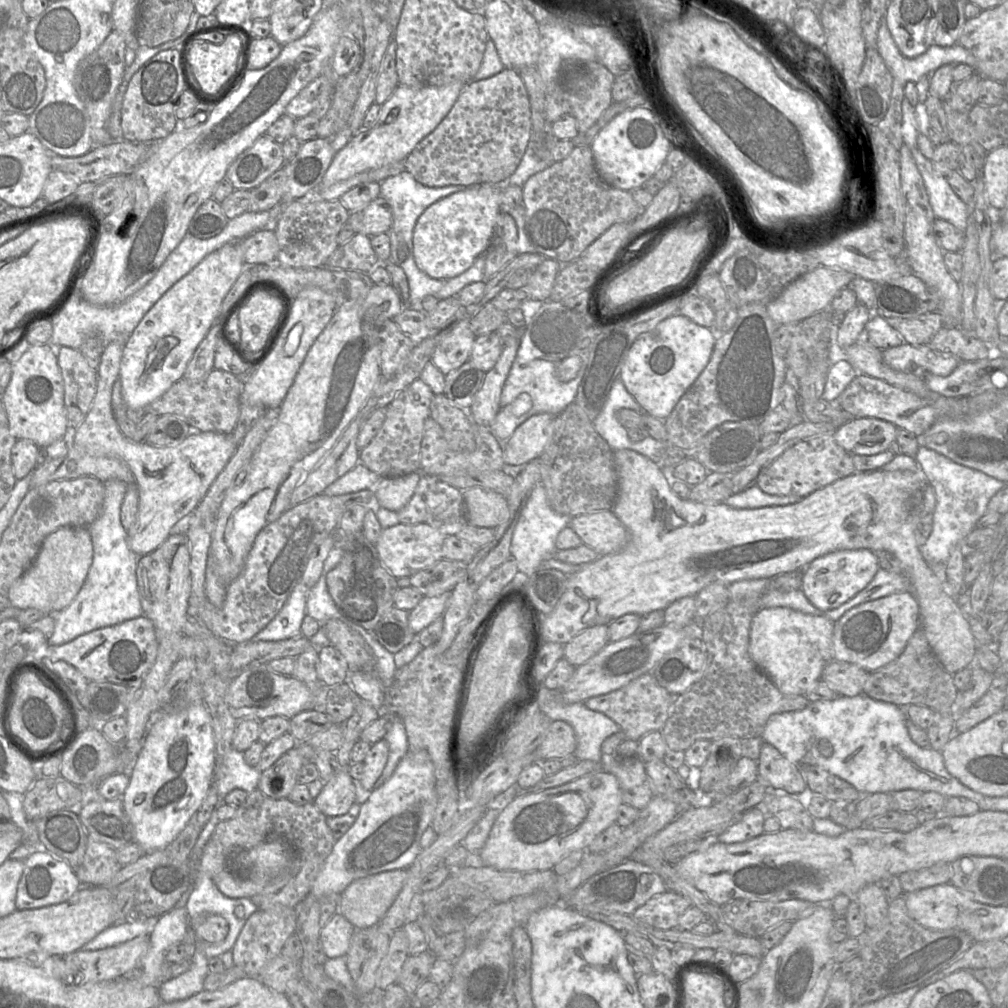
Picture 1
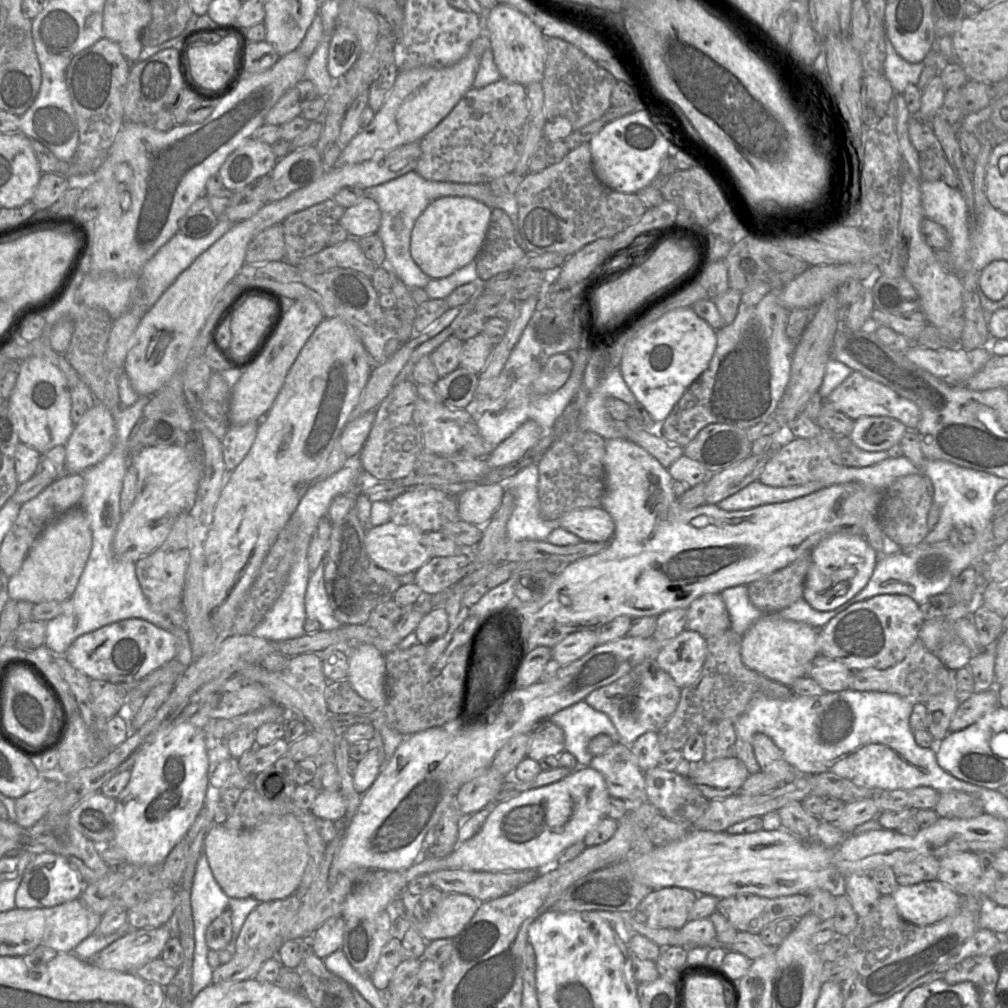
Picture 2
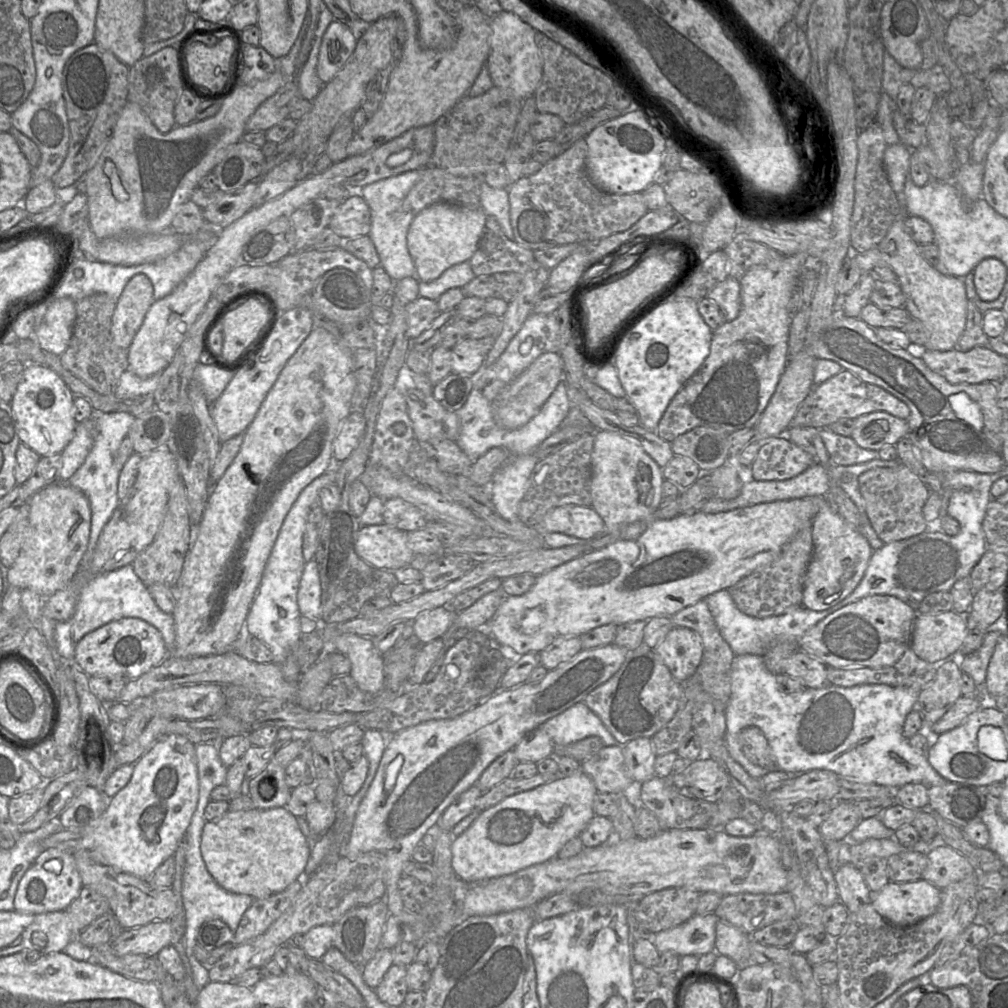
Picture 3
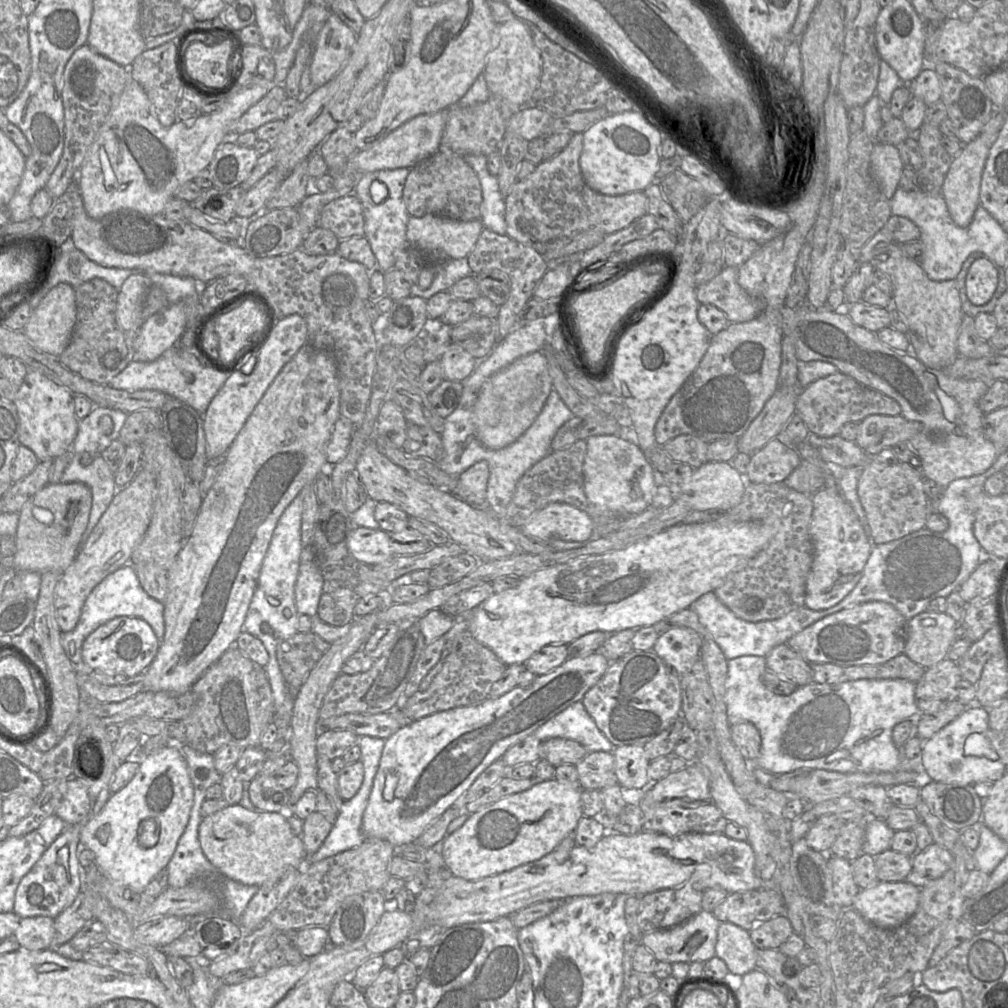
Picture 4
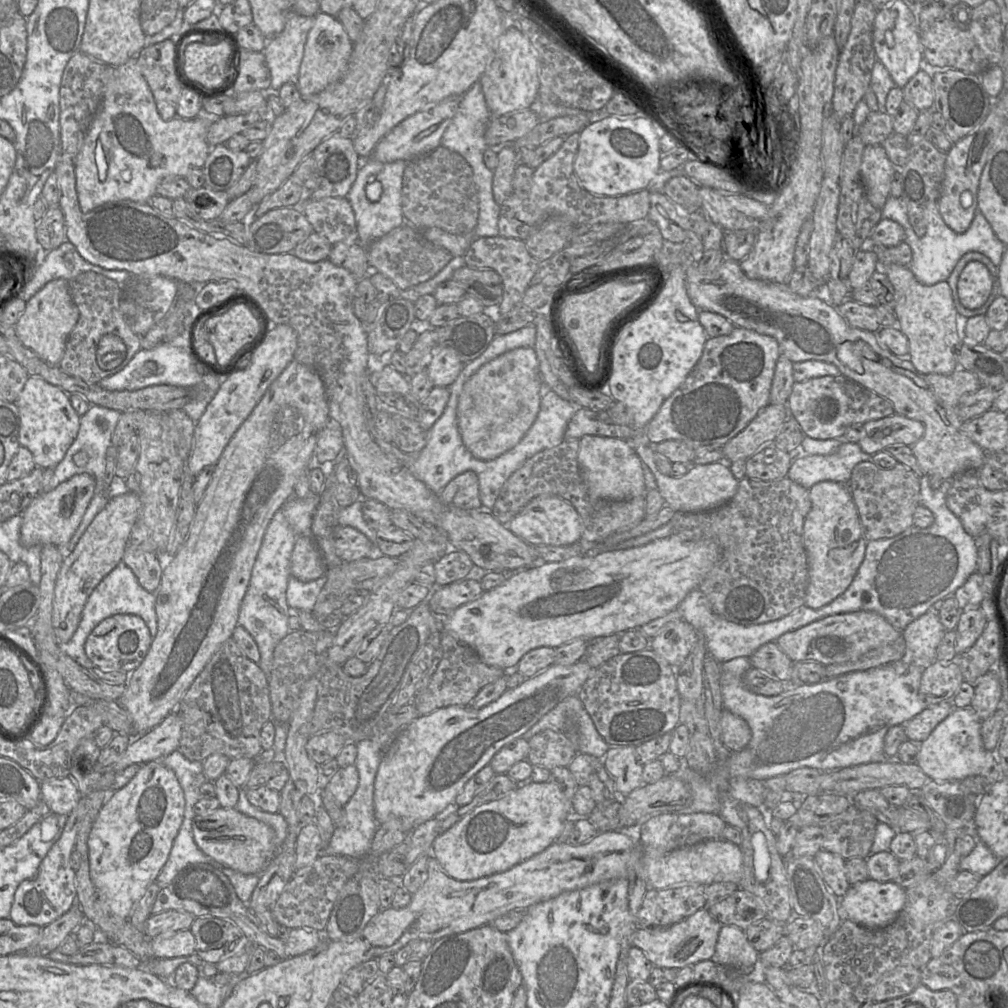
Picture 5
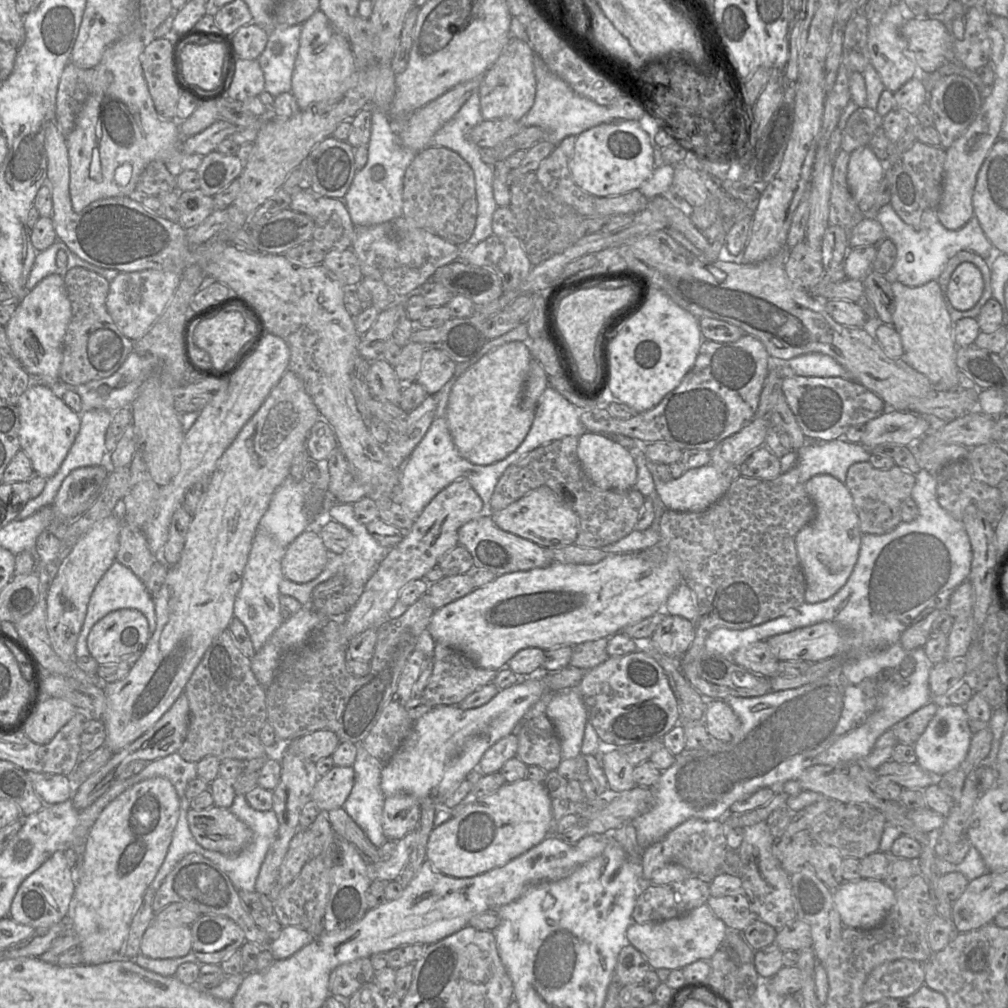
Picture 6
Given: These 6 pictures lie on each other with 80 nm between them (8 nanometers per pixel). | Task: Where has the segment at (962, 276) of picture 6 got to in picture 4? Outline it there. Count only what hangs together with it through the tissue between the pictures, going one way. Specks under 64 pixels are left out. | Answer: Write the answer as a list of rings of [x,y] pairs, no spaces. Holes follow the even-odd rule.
[[[981,257],[972,262],[968,268],[965,291],[968,300],[976,306],[990,301],[998,285],[998,270],[988,257]]]

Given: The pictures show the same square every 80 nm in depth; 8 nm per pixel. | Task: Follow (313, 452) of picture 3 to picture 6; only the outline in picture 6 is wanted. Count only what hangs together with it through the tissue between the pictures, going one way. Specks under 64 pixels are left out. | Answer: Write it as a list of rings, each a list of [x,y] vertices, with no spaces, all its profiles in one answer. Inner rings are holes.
[[[287,370],[221,456],[210,476],[205,497],[191,520],[180,560],[176,565],[169,566],[165,581],[154,596],[155,631],[128,675],[120,681],[103,684],[106,697],[102,721],[106,740],[103,746],[113,753],[142,736],[171,708],[184,692],[207,648],[222,631],[228,629],[234,617],[234,602],[242,585],[244,569],[260,520],[275,491],[290,476],[293,459],[306,447],[309,431],[320,417],[302,380]]]

